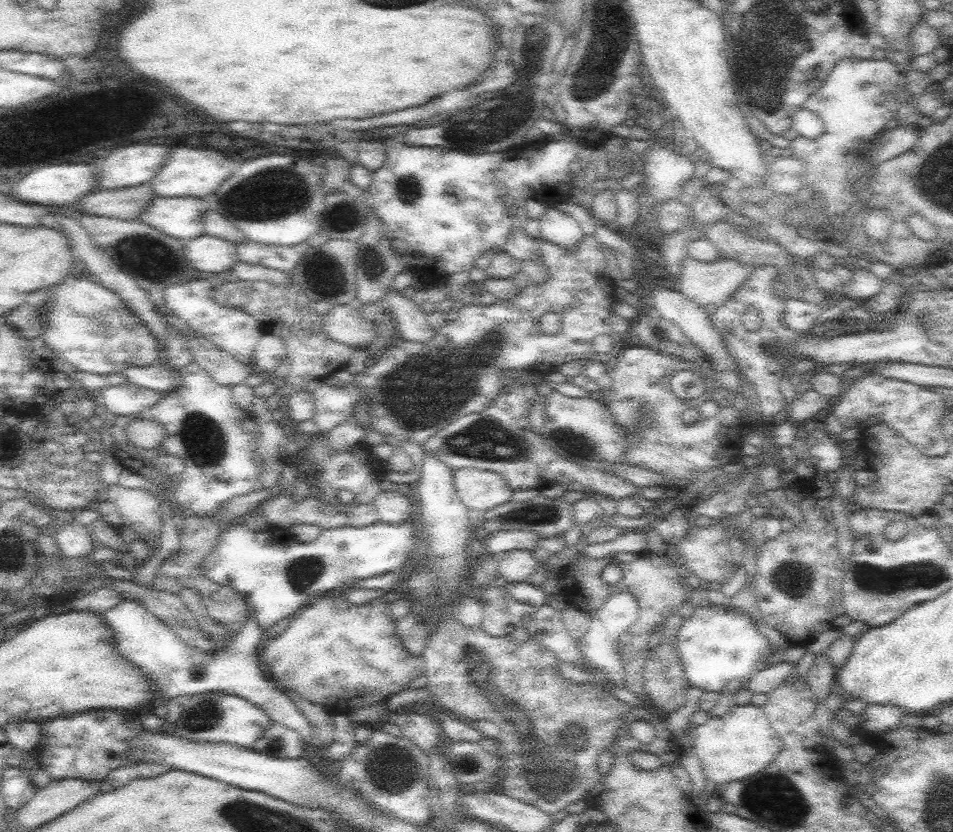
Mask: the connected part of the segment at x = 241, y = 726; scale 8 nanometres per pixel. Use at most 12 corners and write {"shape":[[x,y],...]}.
{"shape":[[194,695],[174,736],[251,748],[272,718],[246,698]]}

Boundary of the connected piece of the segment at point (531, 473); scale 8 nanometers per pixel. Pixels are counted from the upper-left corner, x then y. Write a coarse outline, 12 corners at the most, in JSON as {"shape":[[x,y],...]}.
{"shape":[[502,386],[487,409],[421,445],[452,470],[498,472],[513,491],[594,490],[615,504],[636,490],[560,457],[532,432],[536,386]]}

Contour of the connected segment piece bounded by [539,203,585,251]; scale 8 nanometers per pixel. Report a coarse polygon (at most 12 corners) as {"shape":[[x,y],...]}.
{"shape":[[554,208],[540,217],[539,234],[574,251],[585,237],[575,218]]}

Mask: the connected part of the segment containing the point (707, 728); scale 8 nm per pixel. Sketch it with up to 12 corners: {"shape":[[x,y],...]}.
{"shape":[[751,702],[695,725],[689,752],[716,785],[775,761],[782,736]]}

